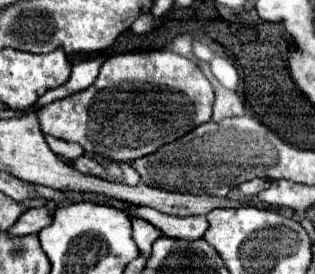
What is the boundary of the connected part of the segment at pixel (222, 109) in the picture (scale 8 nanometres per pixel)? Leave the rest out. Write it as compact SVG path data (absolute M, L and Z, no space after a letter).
M214 85L216 89L216 101L214 101L214 115L212 115L212 121L218 123L222 121L224 117L238 117L238 115L244 115L244 105L242 101L238 99L238 95L230 89L224 89L222 85Z

